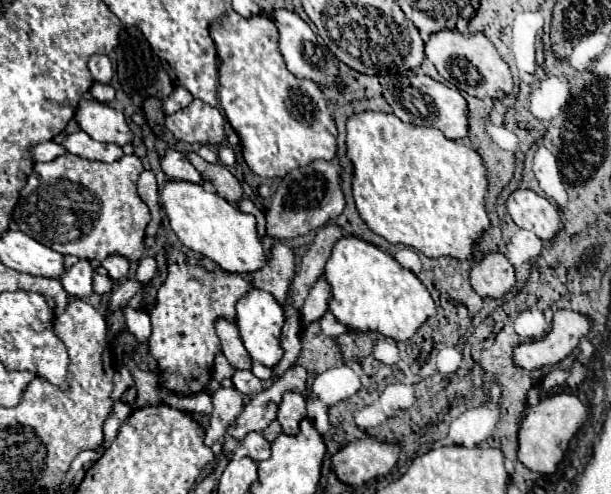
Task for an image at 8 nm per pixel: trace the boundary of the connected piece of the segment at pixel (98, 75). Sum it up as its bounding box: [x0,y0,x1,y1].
[89,55,113,83]

